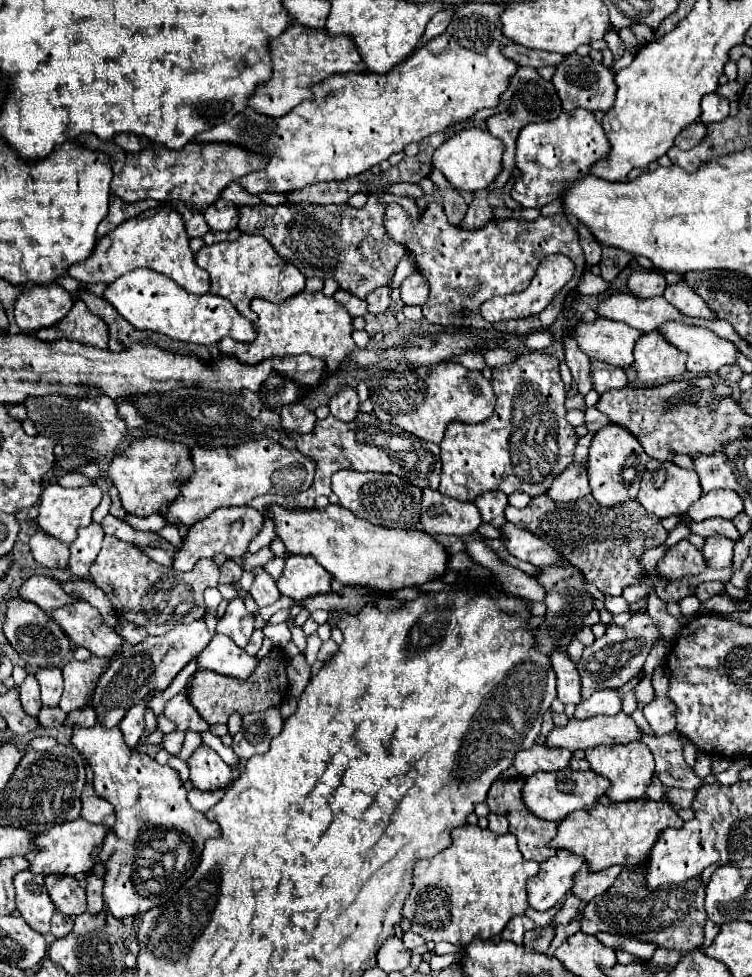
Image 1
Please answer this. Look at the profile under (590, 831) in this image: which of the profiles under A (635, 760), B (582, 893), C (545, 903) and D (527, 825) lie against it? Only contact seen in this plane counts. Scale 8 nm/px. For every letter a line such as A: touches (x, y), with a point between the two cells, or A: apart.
A: touches (629, 800)
B: touches (601, 869)
C: touches (573, 853)
D: touches (553, 837)

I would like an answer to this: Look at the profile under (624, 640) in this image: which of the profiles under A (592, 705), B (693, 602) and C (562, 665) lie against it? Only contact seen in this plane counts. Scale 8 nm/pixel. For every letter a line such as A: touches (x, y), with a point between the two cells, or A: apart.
A: touches (600, 690)
B: apart
C: touches (580, 681)

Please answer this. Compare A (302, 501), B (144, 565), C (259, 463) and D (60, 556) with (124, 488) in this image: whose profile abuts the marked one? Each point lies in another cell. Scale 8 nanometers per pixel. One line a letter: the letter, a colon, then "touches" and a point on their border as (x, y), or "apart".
A: apart
B: apart
C: touches (188, 478)
D: apart

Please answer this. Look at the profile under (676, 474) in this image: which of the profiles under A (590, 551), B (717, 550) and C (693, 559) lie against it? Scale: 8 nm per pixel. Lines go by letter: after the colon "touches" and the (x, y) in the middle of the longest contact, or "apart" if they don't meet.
A: touches (646, 509)
B: apart
C: apart

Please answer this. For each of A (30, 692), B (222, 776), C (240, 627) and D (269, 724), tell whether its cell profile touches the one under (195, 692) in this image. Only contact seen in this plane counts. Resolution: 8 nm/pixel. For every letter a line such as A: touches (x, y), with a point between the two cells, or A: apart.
A: apart
B: apart
C: apart
D: touches (260, 710)

